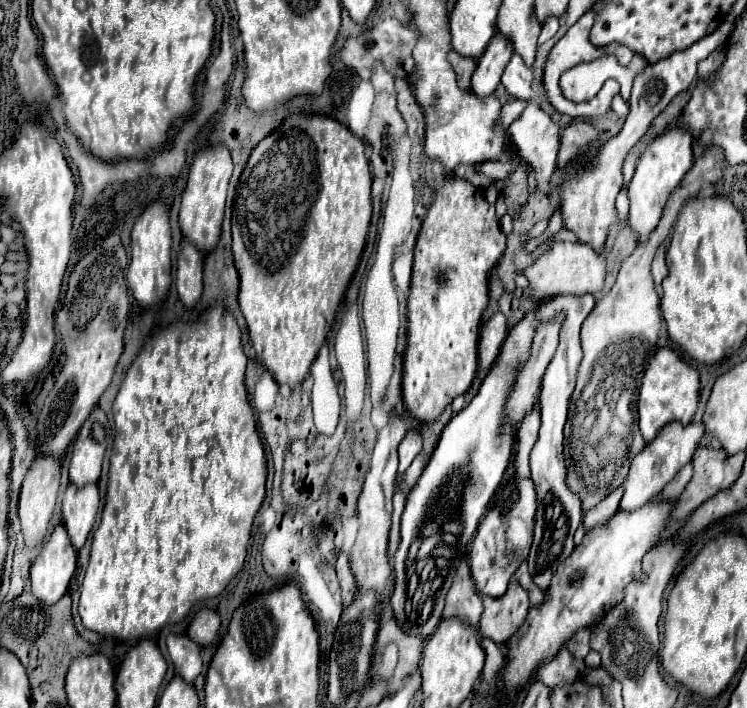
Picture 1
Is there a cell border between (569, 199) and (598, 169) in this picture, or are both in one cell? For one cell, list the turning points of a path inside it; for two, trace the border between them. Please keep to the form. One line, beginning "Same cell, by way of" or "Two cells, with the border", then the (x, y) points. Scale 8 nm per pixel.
Same cell, by way of (573, 199)

